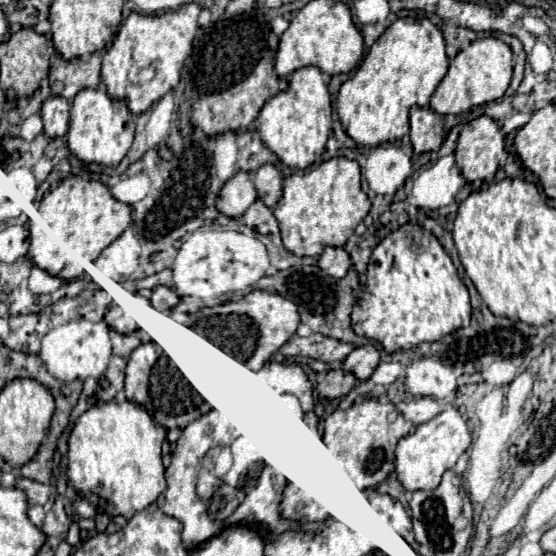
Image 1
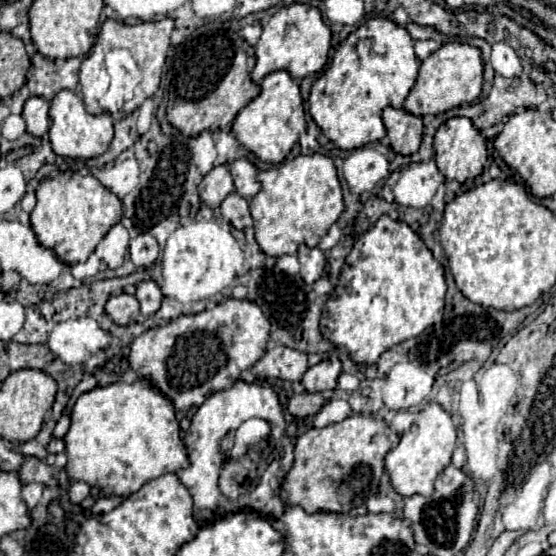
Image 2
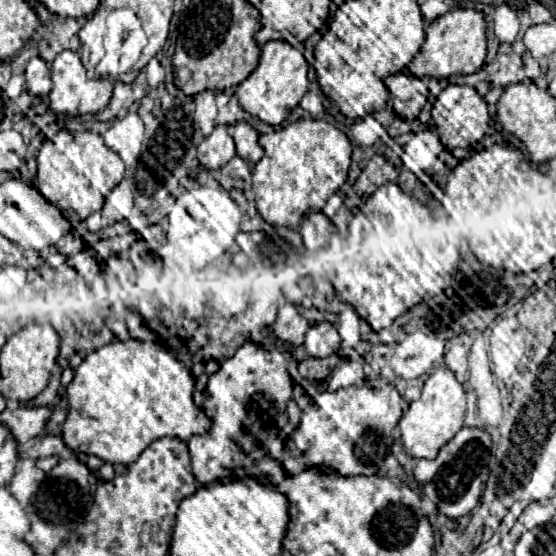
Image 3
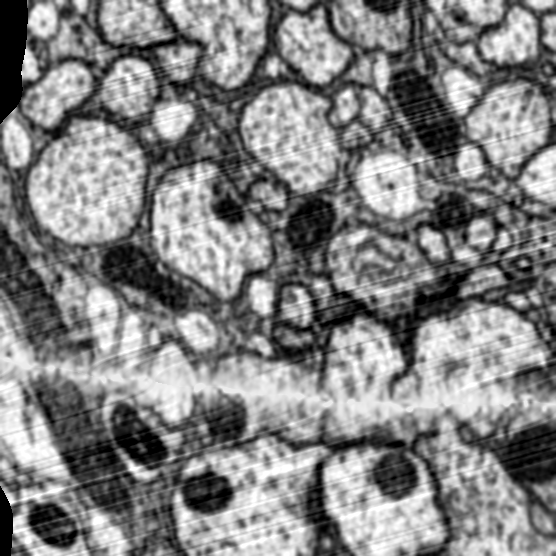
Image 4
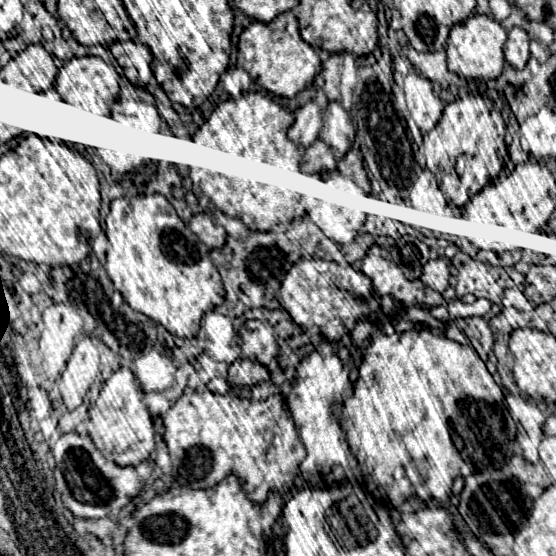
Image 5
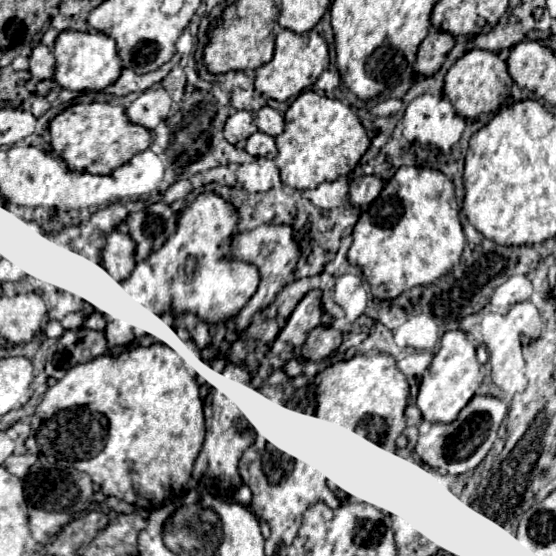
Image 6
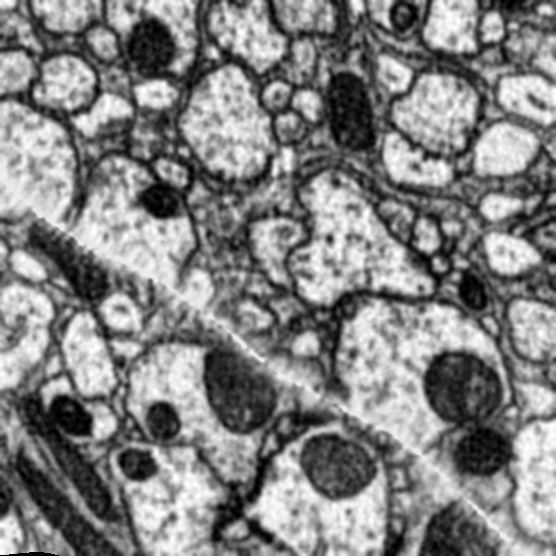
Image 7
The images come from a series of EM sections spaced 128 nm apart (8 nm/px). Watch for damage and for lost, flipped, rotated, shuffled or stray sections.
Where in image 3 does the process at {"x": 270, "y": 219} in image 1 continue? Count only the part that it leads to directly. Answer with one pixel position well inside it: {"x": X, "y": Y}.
{"x": 236, "y": 175}

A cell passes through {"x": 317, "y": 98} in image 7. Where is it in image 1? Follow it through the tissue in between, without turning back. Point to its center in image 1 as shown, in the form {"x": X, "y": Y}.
{"x": 237, "y": 197}

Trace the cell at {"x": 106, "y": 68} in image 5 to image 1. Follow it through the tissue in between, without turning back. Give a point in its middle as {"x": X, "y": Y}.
{"x": 479, "y": 149}

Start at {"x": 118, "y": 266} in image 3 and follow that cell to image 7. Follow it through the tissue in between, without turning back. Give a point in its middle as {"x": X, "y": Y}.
{"x": 427, "y": 241}

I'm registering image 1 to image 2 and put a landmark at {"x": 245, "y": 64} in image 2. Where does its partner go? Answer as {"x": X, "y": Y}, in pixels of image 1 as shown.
{"x": 273, "y": 49}

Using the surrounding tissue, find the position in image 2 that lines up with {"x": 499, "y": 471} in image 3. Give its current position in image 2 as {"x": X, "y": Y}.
{"x": 492, "y": 501}

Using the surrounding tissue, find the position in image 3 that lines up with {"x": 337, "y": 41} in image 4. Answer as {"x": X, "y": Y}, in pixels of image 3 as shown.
{"x": 250, "y": 74}

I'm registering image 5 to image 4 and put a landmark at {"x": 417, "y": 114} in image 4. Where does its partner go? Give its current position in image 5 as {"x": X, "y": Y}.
{"x": 381, "y": 140}

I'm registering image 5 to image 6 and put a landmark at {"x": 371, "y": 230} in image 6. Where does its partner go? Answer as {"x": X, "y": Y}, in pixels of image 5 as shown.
{"x": 195, "y": 264}

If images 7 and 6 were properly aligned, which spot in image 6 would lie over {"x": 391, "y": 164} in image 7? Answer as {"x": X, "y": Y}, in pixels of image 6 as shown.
{"x": 154, "y": 175}

